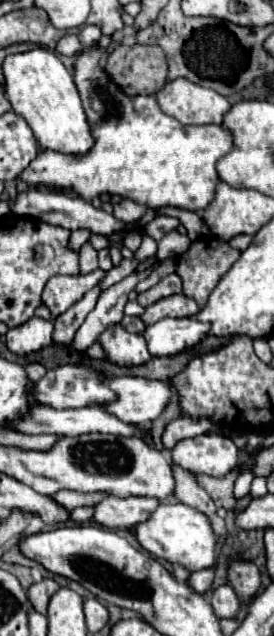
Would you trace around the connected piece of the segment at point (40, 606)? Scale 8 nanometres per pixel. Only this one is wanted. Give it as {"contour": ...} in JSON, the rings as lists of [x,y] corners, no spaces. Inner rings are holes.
{"contour":[[[42,579],[40,583],[34,583],[30,589],[28,589],[28,599],[32,603],[32,607],[46,615],[46,609],[48,609],[48,601],[50,597],[60,589],[60,585],[54,581],[54,579]]]}

